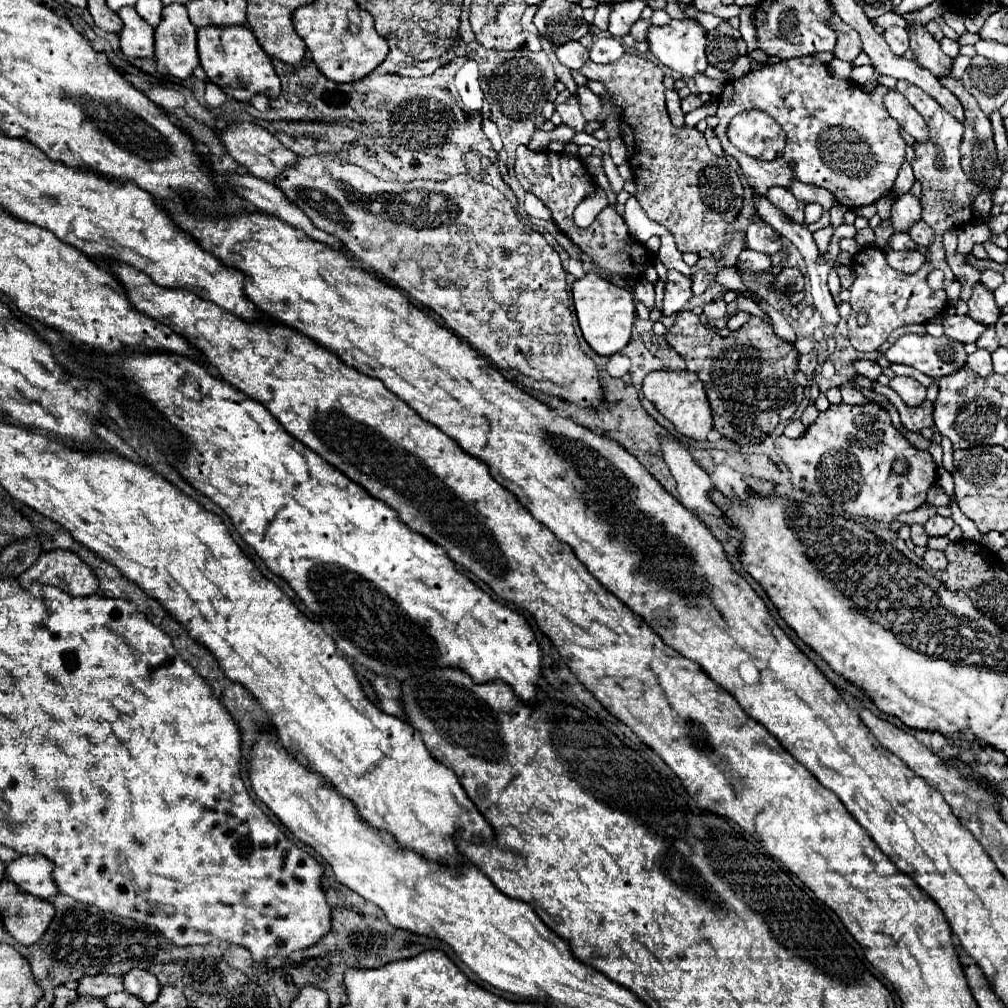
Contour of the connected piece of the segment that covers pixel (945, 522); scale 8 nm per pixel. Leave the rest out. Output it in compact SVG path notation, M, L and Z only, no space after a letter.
M934 515L934 517L930 517L930 519L924 523L924 529L926 529L928 537L948 535L952 527L954 527L952 517L940 517L940 515Z

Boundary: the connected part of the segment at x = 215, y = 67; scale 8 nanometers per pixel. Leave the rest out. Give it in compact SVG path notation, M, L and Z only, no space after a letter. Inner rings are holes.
M204 27L198 29L198 55L200 65L208 79L220 85L226 95L240 103L250 103L256 95L270 99L280 95L280 79L272 67L268 53L258 45L256 37L248 27Z

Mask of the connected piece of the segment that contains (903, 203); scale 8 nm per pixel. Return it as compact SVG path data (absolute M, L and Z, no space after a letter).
M910 193L896 197L894 205L892 205L894 231L910 231L918 221L922 221L920 201Z

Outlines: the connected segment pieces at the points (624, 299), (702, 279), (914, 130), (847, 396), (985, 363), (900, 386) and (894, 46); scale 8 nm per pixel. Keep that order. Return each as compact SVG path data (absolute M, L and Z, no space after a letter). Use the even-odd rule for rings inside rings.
M590 271L574 283L572 295L574 295L576 313L578 313L578 323L580 323L580 329L582 329L582 335L586 339L586 343L598 355L604 355L604 357L620 353L628 345L632 325L634 325L632 293L624 287L618 287L618 285L610 283L608 279L602 279L594 271Z
M698 269L696 271L696 275L692 277L692 293L694 295L700 295L700 293L704 293L706 289L708 289L708 285L710 285L710 273L706 271L706 269Z
M896 89L888 91L884 105L886 105L888 113L900 123L900 127L906 133L910 133L916 141L928 141L930 139L930 129L924 123L924 117Z
M840 385L840 389L842 389L842 399L844 399L844 403L850 403L850 405L874 403L874 401L870 401L868 397L864 397L864 395L860 393L860 389L854 389L854 387L850 387L850 385Z
M976 349L972 355L968 355L966 365L972 371L976 371L980 377L988 377L992 373L992 361L990 361L990 353L986 349Z
M894 377L890 381L890 387L902 397L902 401L910 407L918 407L926 399L926 387L922 387L912 377Z
M888 27L882 33L884 41L890 45L890 49L896 55L902 55L904 51L908 51L908 31L902 27Z

